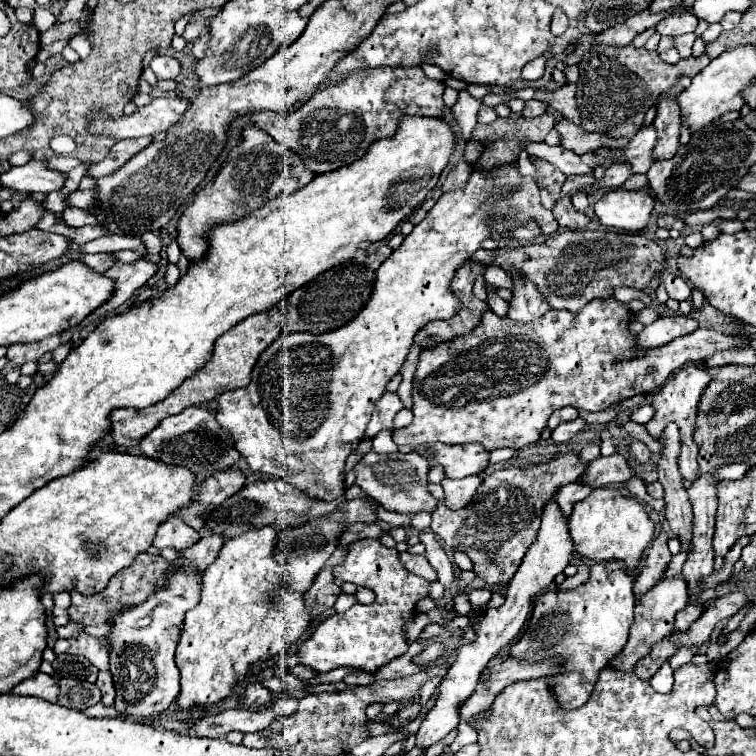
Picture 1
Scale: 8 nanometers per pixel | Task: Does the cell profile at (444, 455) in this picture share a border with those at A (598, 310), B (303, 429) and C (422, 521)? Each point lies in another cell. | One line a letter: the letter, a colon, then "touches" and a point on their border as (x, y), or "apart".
A: touches (461, 444)
B: apart
C: apart

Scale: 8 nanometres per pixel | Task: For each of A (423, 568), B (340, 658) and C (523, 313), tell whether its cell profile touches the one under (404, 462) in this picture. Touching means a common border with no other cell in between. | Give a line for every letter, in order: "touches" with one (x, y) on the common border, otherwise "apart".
A: apart
B: apart
C: apart

